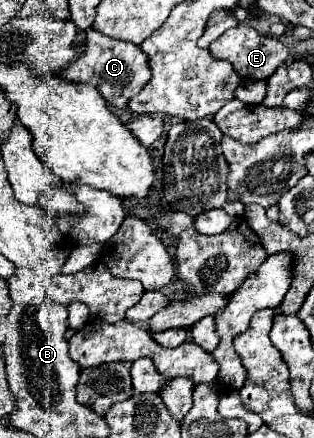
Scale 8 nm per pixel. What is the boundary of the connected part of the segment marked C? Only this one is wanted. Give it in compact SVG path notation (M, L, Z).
M87 28L83 56L71 62L61 76L69 82L83 82L83 84L95 86L113 108L121 110L127 106L127 102L133 96L137 96L143 90L145 84L149 84L151 68L149 68L149 58L143 54L143 50L137 44L113 40L95 28Z

